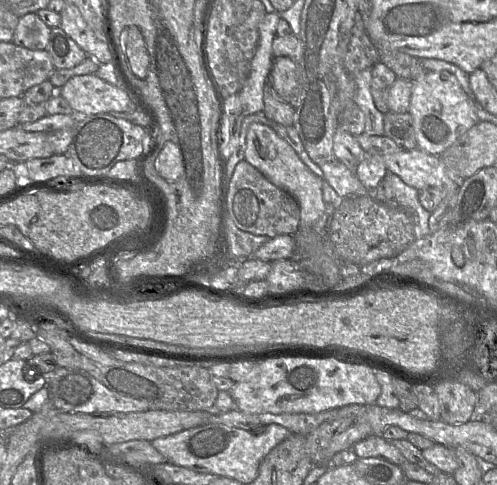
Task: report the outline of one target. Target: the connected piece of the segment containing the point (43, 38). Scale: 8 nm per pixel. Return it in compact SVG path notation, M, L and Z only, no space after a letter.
M27 13L19 18L12 42L30 50L45 50L50 30L37 13Z

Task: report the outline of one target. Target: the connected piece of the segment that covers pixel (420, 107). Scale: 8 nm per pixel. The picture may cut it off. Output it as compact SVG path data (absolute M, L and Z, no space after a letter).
M446 70L427 71L412 82L408 112L413 119L417 148L439 156L479 122L476 108L455 75Z

